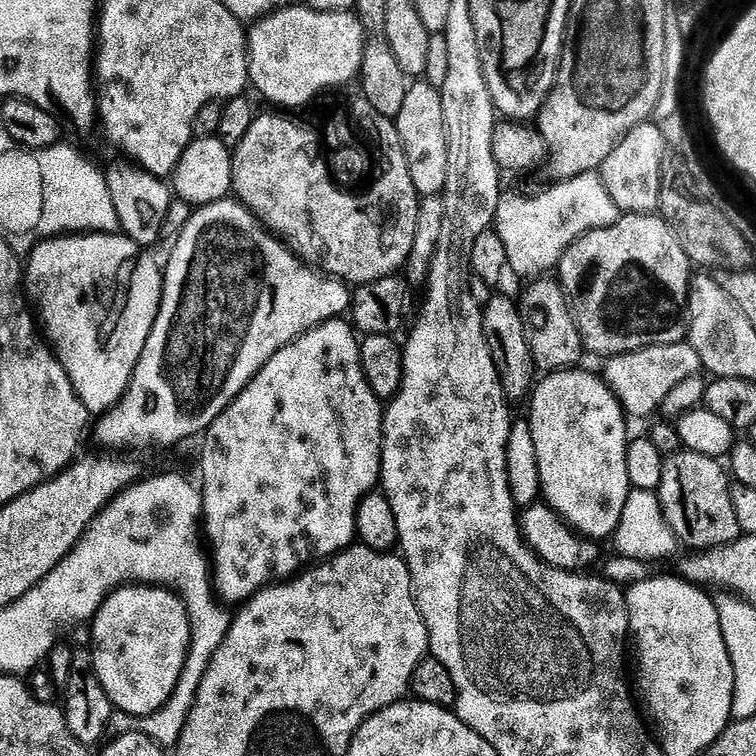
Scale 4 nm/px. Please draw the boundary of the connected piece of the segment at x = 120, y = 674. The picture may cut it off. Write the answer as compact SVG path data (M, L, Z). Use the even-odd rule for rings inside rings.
M121 586L107 596L91 621L92 661L102 682L102 690L110 698L113 709L124 716L149 716L169 700L178 686L182 666L188 657L192 631L188 612L175 592L155 586Z

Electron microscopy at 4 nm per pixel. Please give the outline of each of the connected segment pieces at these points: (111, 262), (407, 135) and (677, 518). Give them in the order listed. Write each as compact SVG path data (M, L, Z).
M123 234L50 236L41 239L28 254L22 280L26 285L27 299L34 305L43 339L66 370L88 413L109 412L126 394L138 366L138 358L142 358L146 338L150 338L150 330L158 318L164 293L161 261L159 264L151 256L151 251L142 250L140 245Z
M427 82L409 83L406 102L402 102L402 110L398 110L394 119L398 138L406 154L406 162L410 166L410 178L414 181L414 190L422 198L441 195L446 186L448 173L446 170L448 143L440 90Z
M681 450L665 459L662 482L658 489L664 520L672 527L681 545L689 544L692 550L717 548L733 544L742 533L738 517L734 514L732 484L729 473L719 459L697 452Z

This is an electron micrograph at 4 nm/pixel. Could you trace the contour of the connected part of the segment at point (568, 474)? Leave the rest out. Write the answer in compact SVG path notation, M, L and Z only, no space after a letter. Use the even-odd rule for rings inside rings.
M583 367L566 368L563 372L550 372L543 377L544 381L537 383L530 393L532 400L532 416L530 423L532 425L532 437L534 438L534 450L538 450L538 474L540 475L540 490L542 493L543 503L559 514L560 519L568 525L574 532L580 533L581 536L597 542L604 542L604 539L615 537L616 527L622 518L622 510L626 510L626 498L629 492L633 491L630 482L630 474L626 474L626 450L630 433L628 433L629 421L626 419L624 407L621 406L620 400L612 393L611 388L604 383L599 375L592 372L583 372Z

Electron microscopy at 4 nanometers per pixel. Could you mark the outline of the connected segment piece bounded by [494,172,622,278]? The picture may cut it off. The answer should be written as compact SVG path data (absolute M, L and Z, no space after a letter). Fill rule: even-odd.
M587 172L569 180L553 183L553 188L537 196L501 195L494 231L506 246L509 269L520 276L540 278L559 265L564 251L586 232L610 226L619 220L620 207L606 194L596 172Z

